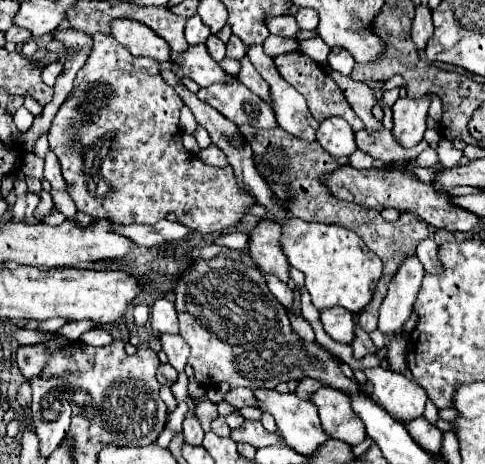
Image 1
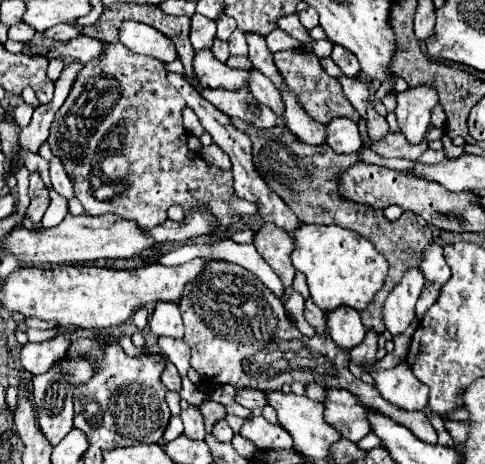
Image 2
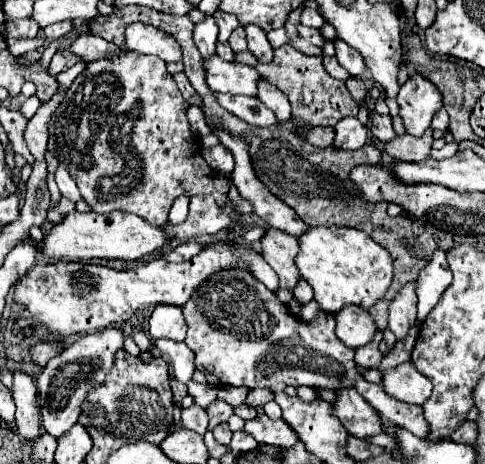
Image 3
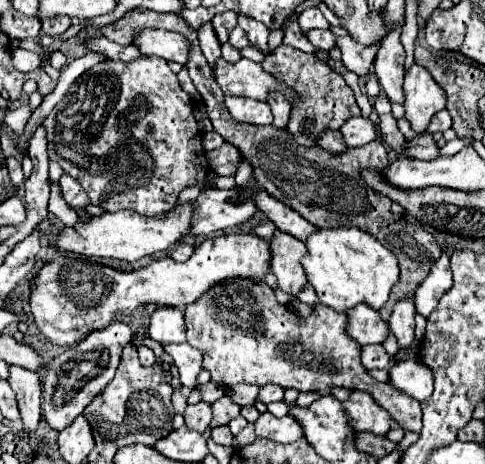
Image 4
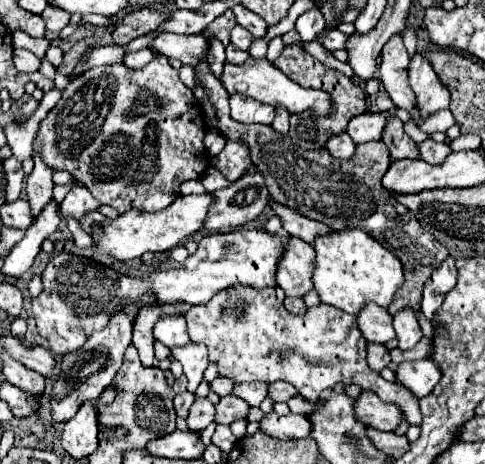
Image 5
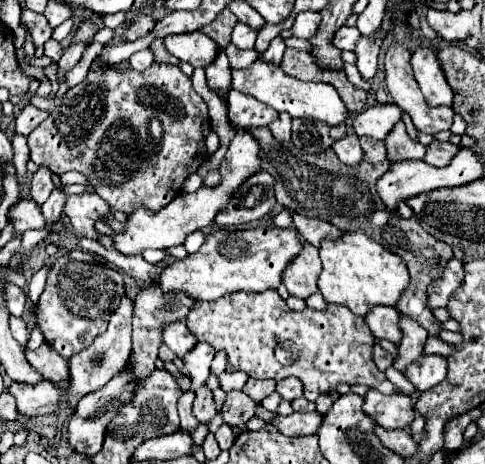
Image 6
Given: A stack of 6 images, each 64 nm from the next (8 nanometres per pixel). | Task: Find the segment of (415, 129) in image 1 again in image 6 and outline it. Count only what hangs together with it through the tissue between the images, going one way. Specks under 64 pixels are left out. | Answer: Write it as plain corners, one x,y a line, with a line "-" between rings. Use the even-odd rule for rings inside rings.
420,48
412,54
412,72
414,80
424,94
428,106
452,106
452,88
444,80
440,72
440,64
436,60
436,50

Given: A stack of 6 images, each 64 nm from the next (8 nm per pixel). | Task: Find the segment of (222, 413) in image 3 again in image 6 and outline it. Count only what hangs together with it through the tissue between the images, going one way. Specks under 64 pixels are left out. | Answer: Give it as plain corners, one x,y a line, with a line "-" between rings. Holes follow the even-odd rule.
234,390
234,392
226,394
226,400
224,400
224,406
220,412
222,412
222,418
226,424
236,426
236,424
248,422
254,416
256,404
252,404
252,400
248,396
244,396
244,392

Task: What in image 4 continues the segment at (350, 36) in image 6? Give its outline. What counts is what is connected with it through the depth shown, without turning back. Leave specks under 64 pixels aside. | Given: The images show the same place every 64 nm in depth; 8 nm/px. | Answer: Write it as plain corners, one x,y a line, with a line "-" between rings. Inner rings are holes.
308,30
306,38
320,50
328,52
330,48
336,46
336,36
330,30

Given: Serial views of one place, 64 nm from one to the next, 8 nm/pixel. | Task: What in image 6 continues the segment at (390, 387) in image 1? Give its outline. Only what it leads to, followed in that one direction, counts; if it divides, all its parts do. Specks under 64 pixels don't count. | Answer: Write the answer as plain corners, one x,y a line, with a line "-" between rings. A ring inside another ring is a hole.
420,356
404,370
404,376
414,384
416,392
426,392
432,386
440,384
446,376
444,356

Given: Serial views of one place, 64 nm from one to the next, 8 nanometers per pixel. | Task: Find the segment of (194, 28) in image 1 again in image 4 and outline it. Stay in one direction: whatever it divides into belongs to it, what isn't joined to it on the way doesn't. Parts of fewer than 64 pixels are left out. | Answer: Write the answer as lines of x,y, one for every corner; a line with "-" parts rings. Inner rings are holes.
206,22
206,24
202,24
198,28
198,42
200,42
202,54
206,56
208,64
212,66
220,58
220,42
216,38
216,32
214,32
212,22

